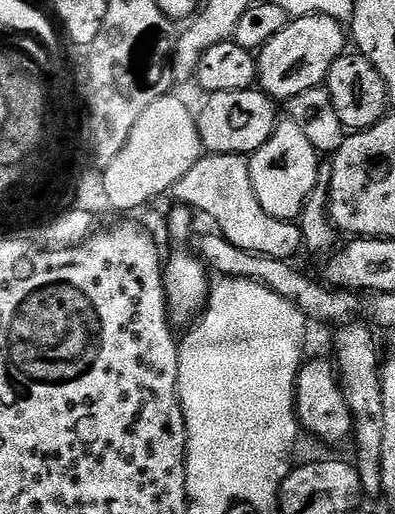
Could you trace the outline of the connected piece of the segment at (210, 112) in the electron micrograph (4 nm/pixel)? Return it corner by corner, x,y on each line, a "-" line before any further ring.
230,90
207,94
203,107
197,110
199,135
204,151
210,154
242,154
250,156
276,128
276,99
267,97
262,90

